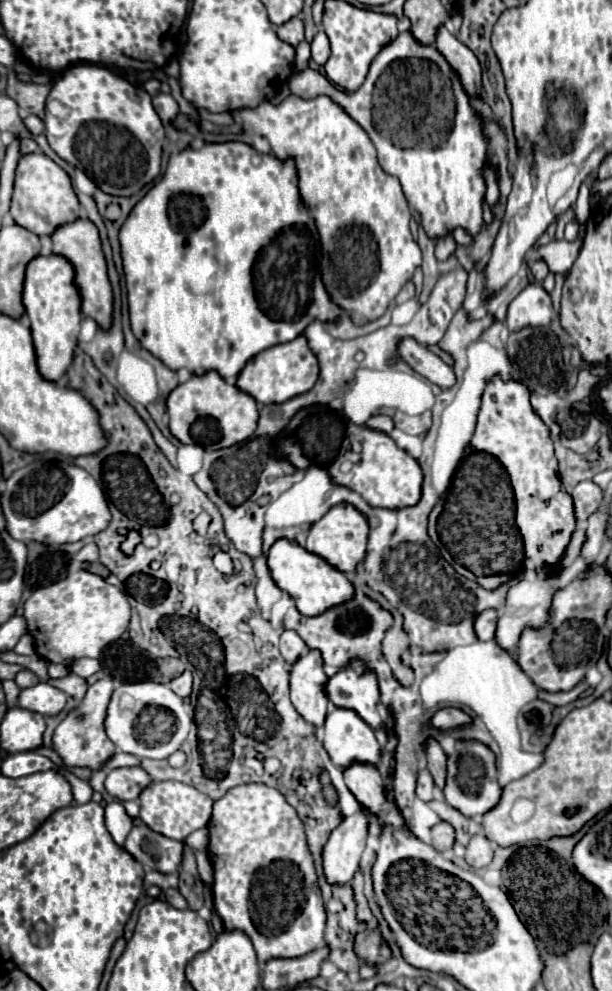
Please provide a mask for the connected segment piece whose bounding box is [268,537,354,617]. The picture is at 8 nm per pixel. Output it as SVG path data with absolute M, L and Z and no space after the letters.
M284 537L278 539L270 547L270 551L268 551L268 569L270 569L270 575L272 575L274 583L282 591L290 593L290 597L296 601L298 611L302 615L308 615L308 617L320 615L326 609L352 599L352 595L354 595L354 587L344 577L342 571L334 569L326 559L322 559L318 555L312 555L310 551L306 551L298 543L288 541Z

